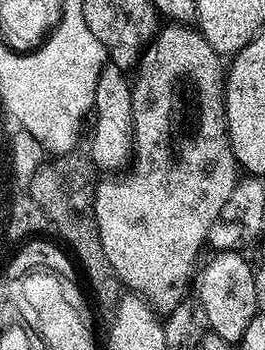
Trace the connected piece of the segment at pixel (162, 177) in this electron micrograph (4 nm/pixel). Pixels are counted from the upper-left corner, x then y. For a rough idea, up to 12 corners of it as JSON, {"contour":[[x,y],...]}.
{"contour":[[166,25],[133,80],[127,179],[99,182],[123,288],[183,306],[240,168],[223,56]]}

